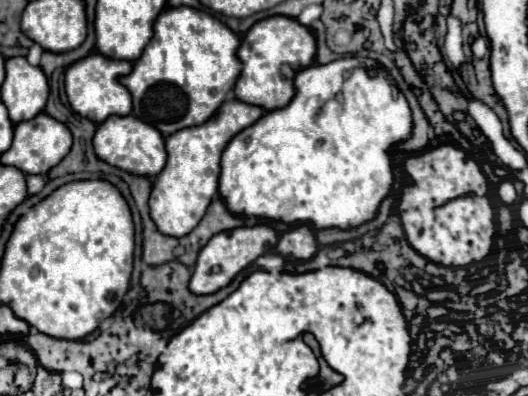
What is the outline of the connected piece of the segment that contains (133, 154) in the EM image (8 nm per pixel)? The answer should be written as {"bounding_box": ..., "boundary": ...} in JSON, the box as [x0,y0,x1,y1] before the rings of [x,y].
{"bounding_box":[94,115,166,177],"boundary":[[[126,115],[126,117],[108,117],[104,123],[98,125],[94,135],[94,151],[96,155],[122,171],[128,171],[132,175],[142,177],[156,177],[166,163],[166,149],[164,149],[164,137],[154,127],[148,127],[148,123]]]}

